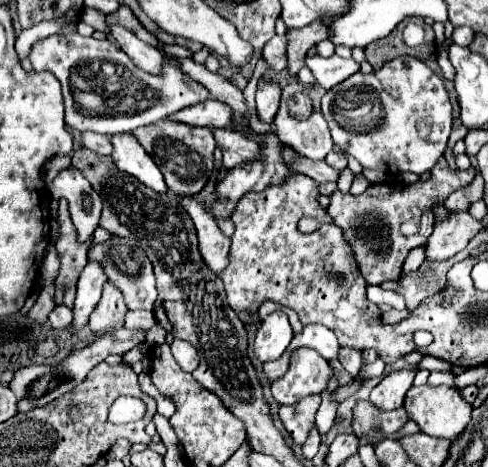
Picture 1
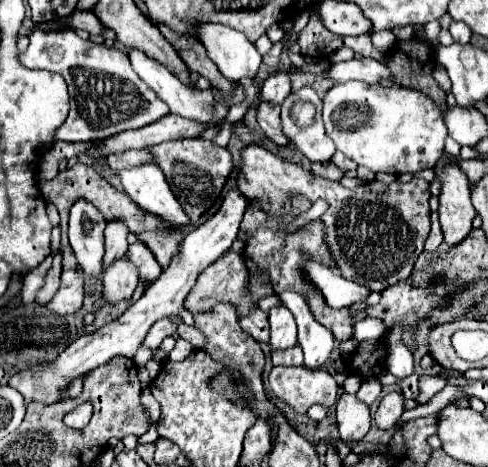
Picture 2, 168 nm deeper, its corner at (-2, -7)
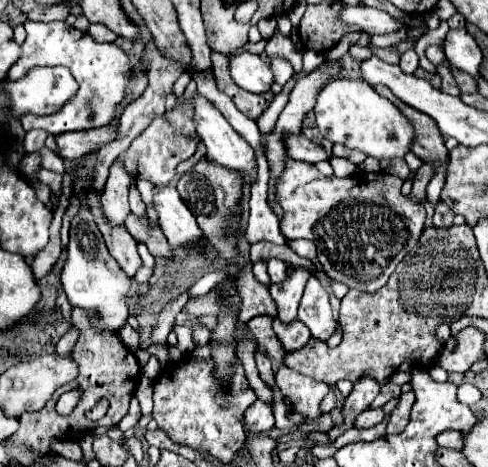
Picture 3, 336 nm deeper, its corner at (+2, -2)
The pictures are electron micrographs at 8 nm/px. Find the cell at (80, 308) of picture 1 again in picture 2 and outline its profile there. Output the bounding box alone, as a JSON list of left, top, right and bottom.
[105,222,129,268]

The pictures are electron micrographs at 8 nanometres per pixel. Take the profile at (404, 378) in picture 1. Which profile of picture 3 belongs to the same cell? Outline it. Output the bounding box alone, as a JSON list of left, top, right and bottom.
[353,409,385,429]

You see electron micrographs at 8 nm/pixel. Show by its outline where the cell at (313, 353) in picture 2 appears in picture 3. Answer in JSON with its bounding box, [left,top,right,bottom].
[267,259,287,283]

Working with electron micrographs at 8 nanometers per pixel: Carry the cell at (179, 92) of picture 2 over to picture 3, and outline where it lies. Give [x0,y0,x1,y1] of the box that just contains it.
[189,95,257,183]

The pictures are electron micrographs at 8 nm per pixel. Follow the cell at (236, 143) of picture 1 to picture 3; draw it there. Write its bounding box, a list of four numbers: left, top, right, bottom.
[277,159,425,293]

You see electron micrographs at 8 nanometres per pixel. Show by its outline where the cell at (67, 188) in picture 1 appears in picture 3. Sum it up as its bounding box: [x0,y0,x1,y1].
[61,209,133,333]

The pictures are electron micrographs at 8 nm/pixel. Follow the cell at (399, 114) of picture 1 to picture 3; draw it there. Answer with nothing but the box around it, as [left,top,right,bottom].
[315,79,413,159]

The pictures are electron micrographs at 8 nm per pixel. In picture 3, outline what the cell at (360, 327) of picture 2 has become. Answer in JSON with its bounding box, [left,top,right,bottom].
[297,275,337,341]

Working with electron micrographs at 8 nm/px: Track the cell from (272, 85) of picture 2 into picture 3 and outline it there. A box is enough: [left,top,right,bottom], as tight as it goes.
[269,57,293,85]

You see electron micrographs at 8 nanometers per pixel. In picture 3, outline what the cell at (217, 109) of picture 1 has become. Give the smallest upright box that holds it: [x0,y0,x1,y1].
[55,125,117,161]

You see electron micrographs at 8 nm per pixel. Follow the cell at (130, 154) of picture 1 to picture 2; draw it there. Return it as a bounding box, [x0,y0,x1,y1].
[119,164,189,226]

